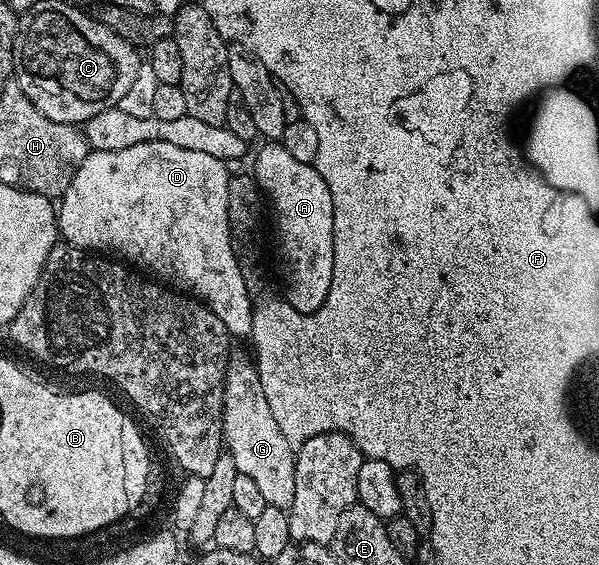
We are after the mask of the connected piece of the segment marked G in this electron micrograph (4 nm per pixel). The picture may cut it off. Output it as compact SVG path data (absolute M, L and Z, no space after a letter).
M233 356L224 373L224 431L222 434L226 452L234 459L236 472L250 475L262 491L268 505L287 510L294 499L294 471L296 455L294 446L282 435L278 422L266 403L266 391L262 391L260 376L255 364L244 357Z

